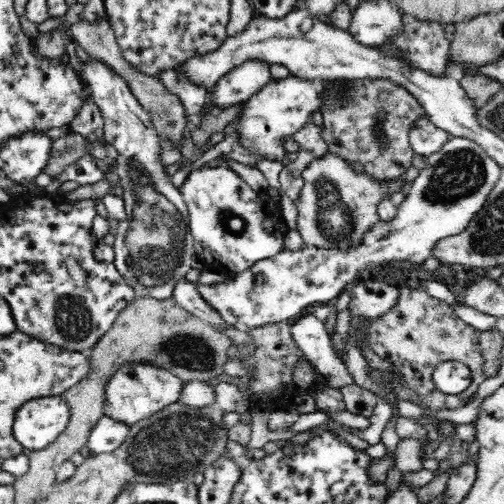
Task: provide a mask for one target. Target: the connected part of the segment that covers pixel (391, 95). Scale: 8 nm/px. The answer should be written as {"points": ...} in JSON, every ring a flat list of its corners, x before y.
{"points":[[390,78,328,81,319,109,324,126,321,135,328,150,360,162,367,173,378,179,406,174,415,153,410,146,410,130,418,120,428,117,416,95]]}

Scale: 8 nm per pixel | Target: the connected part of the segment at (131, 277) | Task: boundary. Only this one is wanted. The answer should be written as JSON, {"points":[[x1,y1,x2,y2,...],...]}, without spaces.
{"points":[[90,58,88,62,81,61,80,66,88,89,103,116,104,139,118,152,115,172,119,175,120,186,124,190,121,200,124,200,126,220,116,222,118,228,113,246,113,263,123,281,134,290,135,298,152,297,166,300,173,296,176,284,190,272,194,258,194,237,190,231,190,217,184,195,180,187,174,186,172,172,162,161,162,138,154,126,151,114,132,93,129,84,98,60]]}

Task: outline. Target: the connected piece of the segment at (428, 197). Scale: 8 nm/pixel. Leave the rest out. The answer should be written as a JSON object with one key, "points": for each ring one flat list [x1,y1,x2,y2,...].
{"points":[[451,136,438,152,427,157,426,166,419,170,418,176,414,178,408,196,397,206,395,220,392,223,380,222,366,234,364,244,354,246,354,249,346,250,346,252,320,250,306,246,296,252,288,252,284,249,280,254,250,266,250,270,244,270,242,274,228,278,225,283,206,285,194,282,195,289,206,301,212,303,212,307,222,315,222,319,226,319,240,332,248,333,260,326,287,322,294,316,301,316,316,306,326,305,329,300,336,298,355,283,358,276,364,274,364,270,368,266,402,261,423,264,426,259,432,257,434,246,442,238,453,237,466,231,472,220,476,218,476,214,484,208,502,169,500,163,494,160,479,144,468,138]]}

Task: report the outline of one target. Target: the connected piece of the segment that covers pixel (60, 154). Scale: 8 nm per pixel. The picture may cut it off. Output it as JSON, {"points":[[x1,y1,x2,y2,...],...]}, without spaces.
{"points":[[74,131,74,134,68,134,56,138,52,144,50,160,44,166,44,173,52,176,60,174,67,166,80,160,82,156,88,154,90,140]]}

